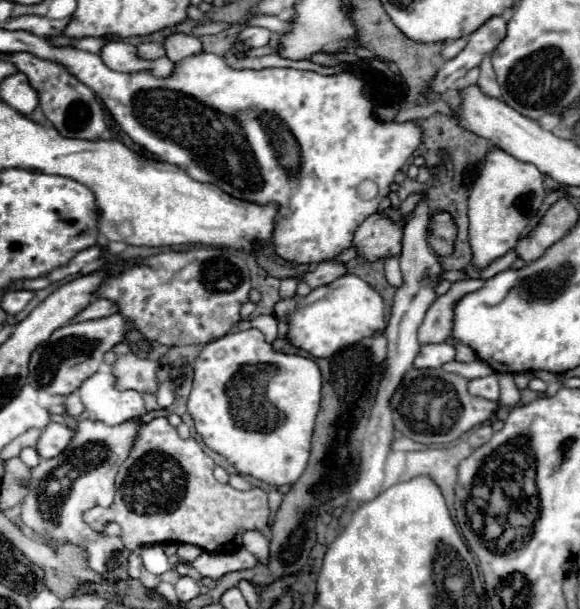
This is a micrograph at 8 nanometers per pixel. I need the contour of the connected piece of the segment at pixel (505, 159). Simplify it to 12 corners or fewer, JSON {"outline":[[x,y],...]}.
{"outline":[[501,148],[469,194],[473,264],[511,250],[543,200],[543,174]]}

